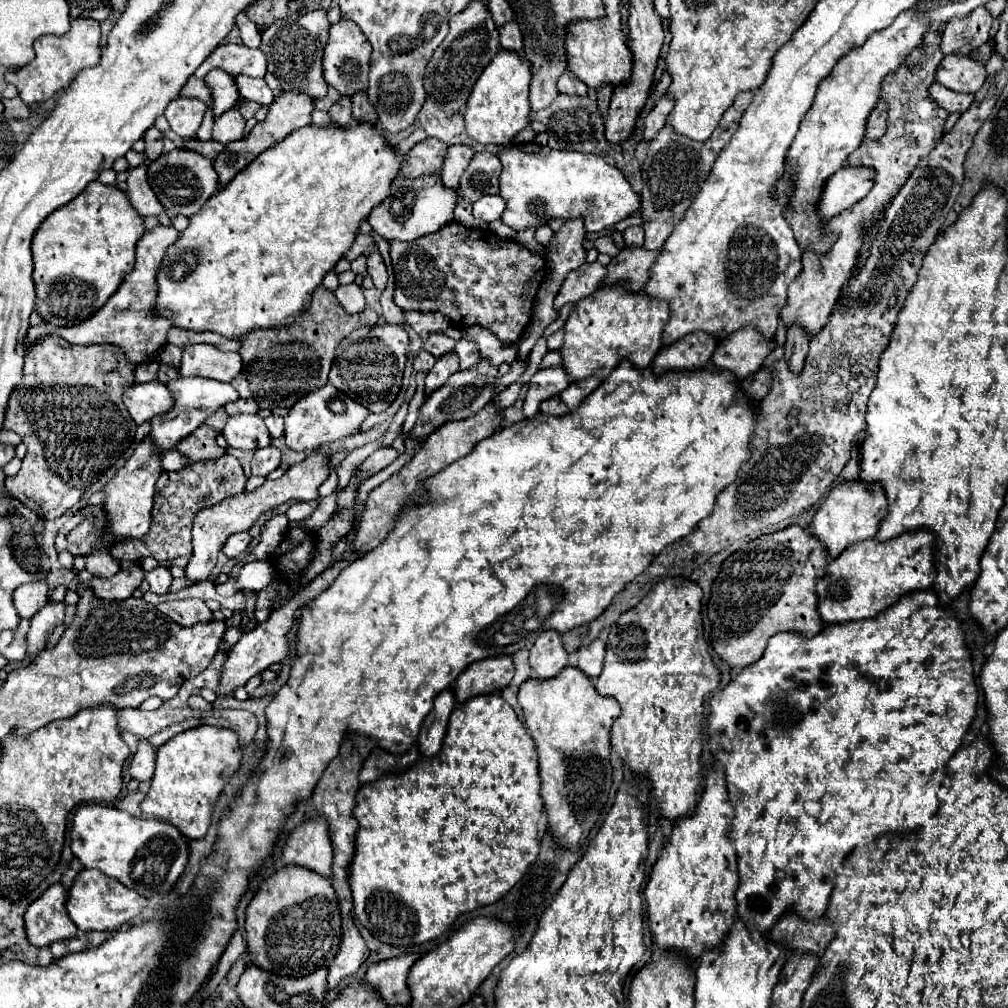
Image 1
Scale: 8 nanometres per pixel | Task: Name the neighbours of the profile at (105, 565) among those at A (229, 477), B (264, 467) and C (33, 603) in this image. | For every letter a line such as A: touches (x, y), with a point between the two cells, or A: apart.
A: touches (111, 555)
B: apart
C: apart

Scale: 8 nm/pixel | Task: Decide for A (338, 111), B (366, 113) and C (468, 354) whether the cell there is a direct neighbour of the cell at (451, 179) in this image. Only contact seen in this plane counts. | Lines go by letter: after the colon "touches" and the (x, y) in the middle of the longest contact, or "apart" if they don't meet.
A: apart
B: apart
C: apart

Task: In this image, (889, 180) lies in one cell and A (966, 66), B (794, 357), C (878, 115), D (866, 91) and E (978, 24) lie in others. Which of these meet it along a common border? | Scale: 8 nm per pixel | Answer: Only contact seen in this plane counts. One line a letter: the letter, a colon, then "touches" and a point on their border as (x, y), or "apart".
A: touches (938, 67)
B: touches (801, 327)
C: touches (886, 122)
D: touches (886, 78)
E: touches (940, 43)

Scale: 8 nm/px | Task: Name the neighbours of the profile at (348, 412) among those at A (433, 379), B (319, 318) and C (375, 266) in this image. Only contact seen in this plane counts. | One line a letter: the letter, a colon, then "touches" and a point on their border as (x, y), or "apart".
A: apart
B: touches (307, 394)
C: apart

